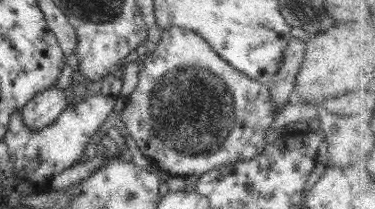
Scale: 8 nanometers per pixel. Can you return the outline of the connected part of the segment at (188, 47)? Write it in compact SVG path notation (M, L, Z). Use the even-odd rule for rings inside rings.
M176 26L162 30L156 50L144 56L138 86L125 100L120 120L144 157L152 160L160 171L184 178L261 154L267 145L266 132L283 108L278 103L274 105L268 86L235 70L192 30Z

